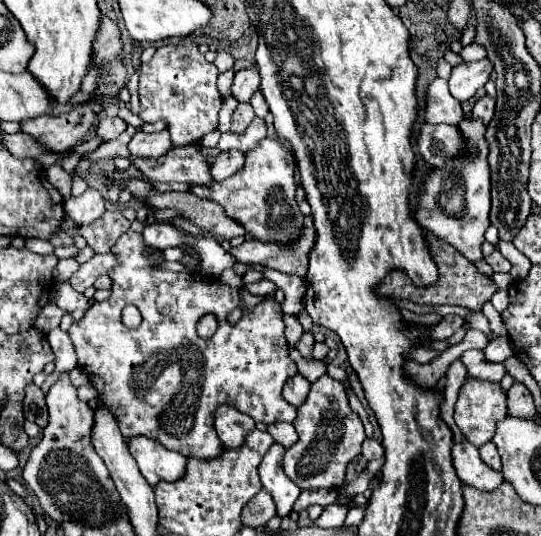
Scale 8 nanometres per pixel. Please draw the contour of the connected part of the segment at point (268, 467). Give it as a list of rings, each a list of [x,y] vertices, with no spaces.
[[[273,444],[269,448],[269,452],[263,456],[261,464],[259,464],[259,478],[263,488],[273,496],[275,504],[277,504],[277,516],[289,516],[301,488],[297,488],[283,472],[281,468],[281,460],[283,460],[285,448],[281,448],[279,444]]]

